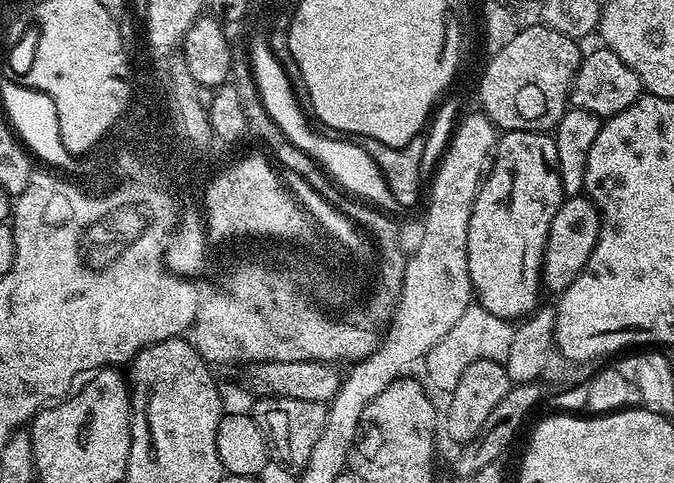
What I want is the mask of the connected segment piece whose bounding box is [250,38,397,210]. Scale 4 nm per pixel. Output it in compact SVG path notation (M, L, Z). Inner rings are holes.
M260 38L260 40L253 42L250 59L252 61L252 76L256 79L258 94L262 98L262 106L266 106L266 114L270 114L270 118L274 118L274 122L278 122L278 130L282 130L282 134L286 134L286 138L290 138L290 142L294 142L294 146L298 146L298 150L313 156L320 163L321 168L345 192L357 198L363 198L381 210L395 209L397 207L395 196L391 192L391 188L377 162L366 150L360 148L348 138L337 138L332 134L319 136L308 125L309 117L306 112L306 117L304 117L304 112L300 109L303 108L301 101L297 100L290 78L278 62L276 55L270 50L267 39Z

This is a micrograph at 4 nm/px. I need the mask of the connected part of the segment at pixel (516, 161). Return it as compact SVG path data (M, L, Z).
M504 132L494 149L494 163L481 183L470 214L468 261L472 291L479 307L513 322L536 311L536 299L542 293L540 267L544 265L546 238L550 222L554 222L554 214L558 214L558 206L563 199L555 139L546 132Z

